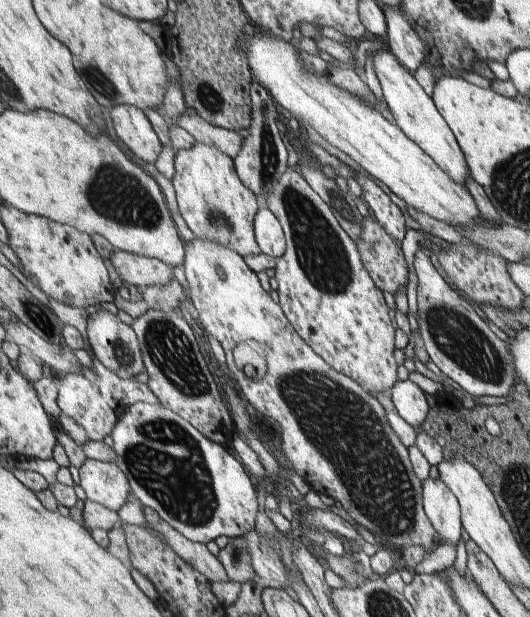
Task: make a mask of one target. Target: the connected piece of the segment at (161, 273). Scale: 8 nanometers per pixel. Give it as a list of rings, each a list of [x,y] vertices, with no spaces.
[[[114,249],[109,261],[118,280],[124,280],[140,290],[172,281],[172,267],[151,257]]]

